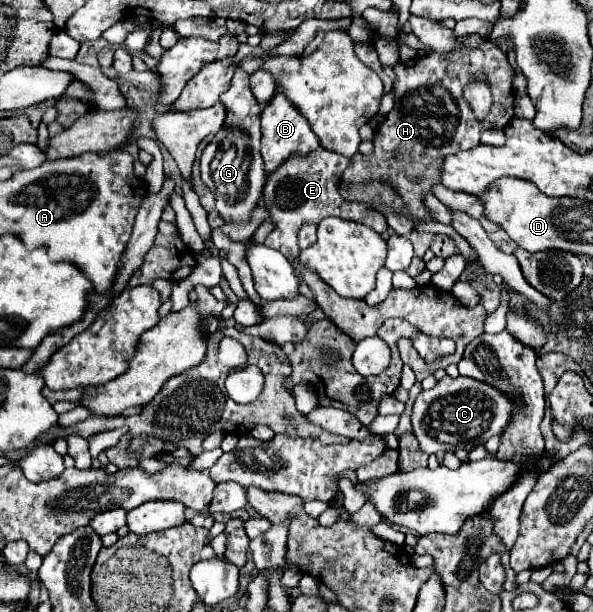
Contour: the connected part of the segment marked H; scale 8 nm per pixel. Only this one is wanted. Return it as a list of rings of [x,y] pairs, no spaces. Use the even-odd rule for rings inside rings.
[[[488,41],[488,45],[482,47],[484,49],[476,49],[476,53],[456,53],[456,61],[452,61],[452,73],[444,69],[444,61],[440,61],[436,53],[428,53],[410,61],[400,61],[394,67],[396,105],[374,135],[374,153],[356,153],[352,157],[352,165],[344,171],[342,181],[346,185],[366,185],[368,181],[386,181],[392,185],[392,189],[402,197],[406,207],[402,209],[402,213],[394,213],[386,207],[382,215],[398,235],[404,235],[404,231],[412,229],[414,221],[434,221],[432,213],[424,205],[424,197],[432,193],[432,187],[436,183],[440,183],[444,157],[448,153],[480,145],[480,135],[488,131],[492,124],[496,128],[504,128],[514,119],[512,81],[516,77],[516,71],[510,67],[506,55],[494,43]],[[476,75],[488,77],[488,85],[492,91],[492,107],[484,119],[478,119],[474,115],[472,107],[462,95],[464,87],[474,81]]]

